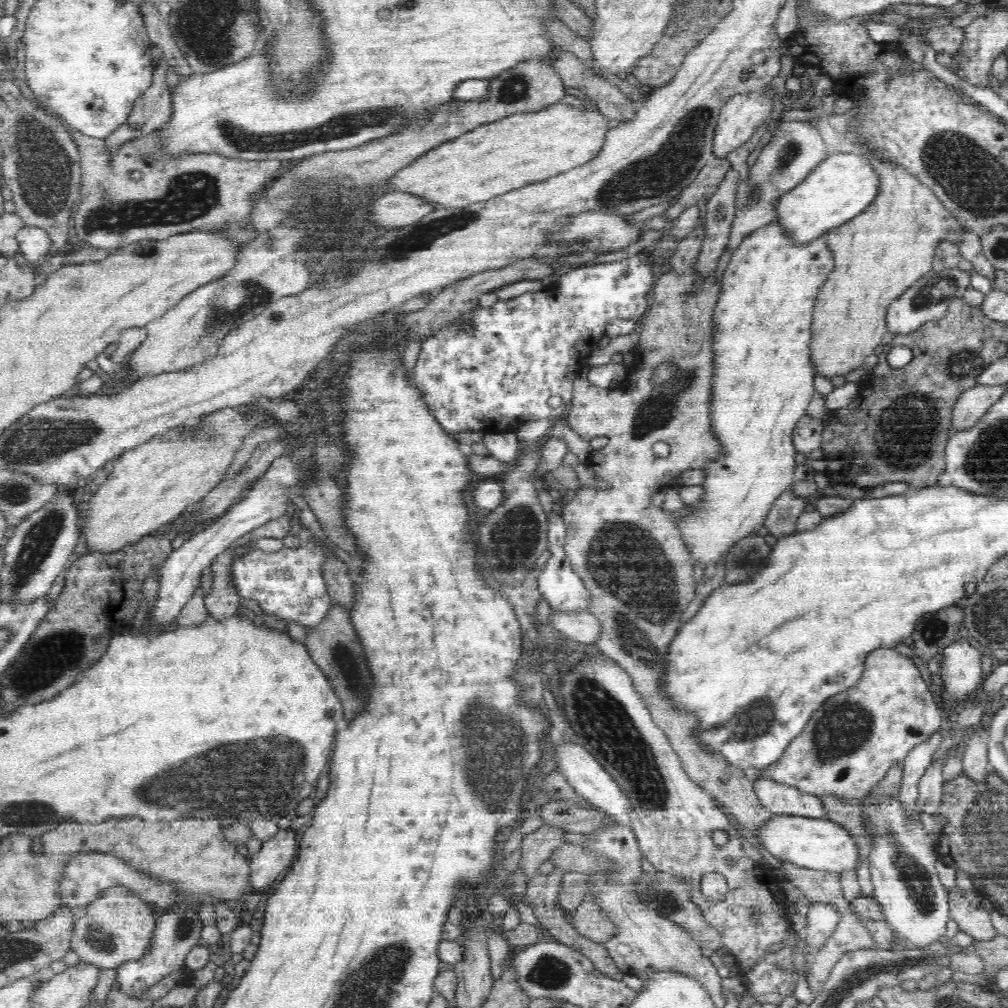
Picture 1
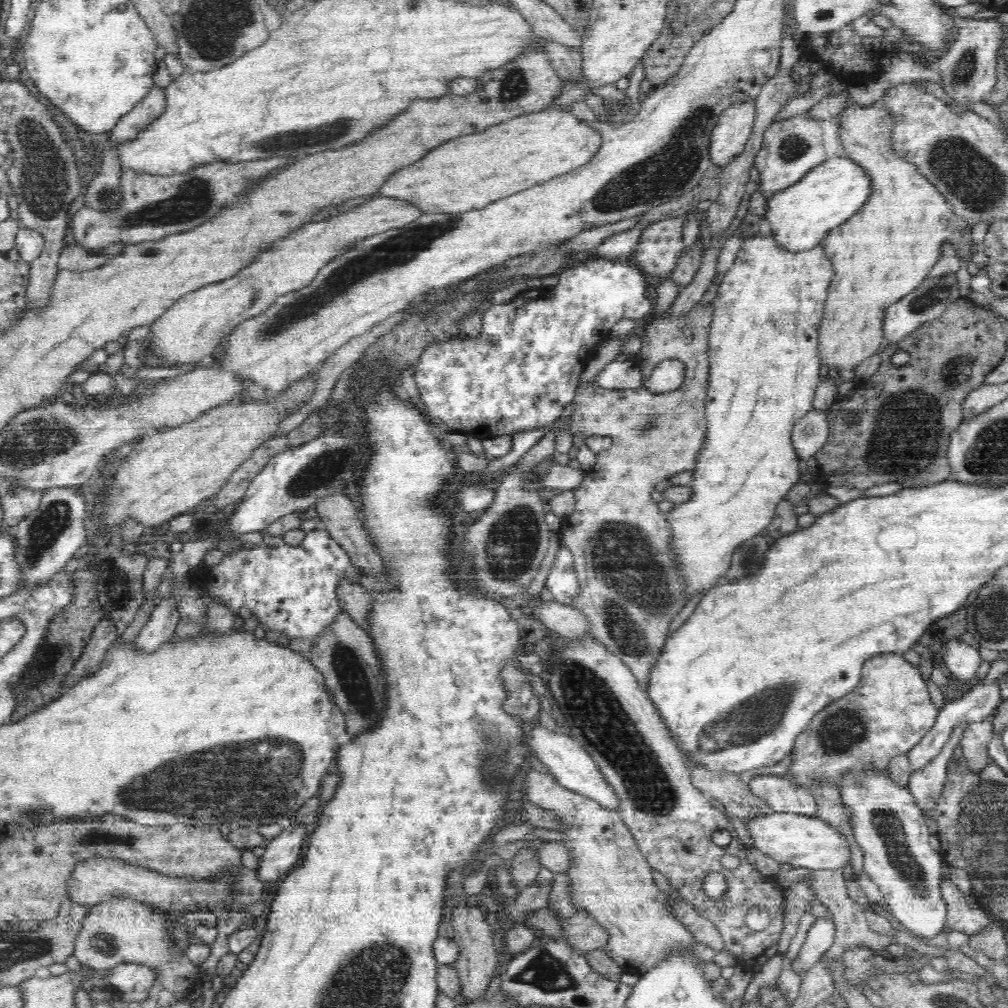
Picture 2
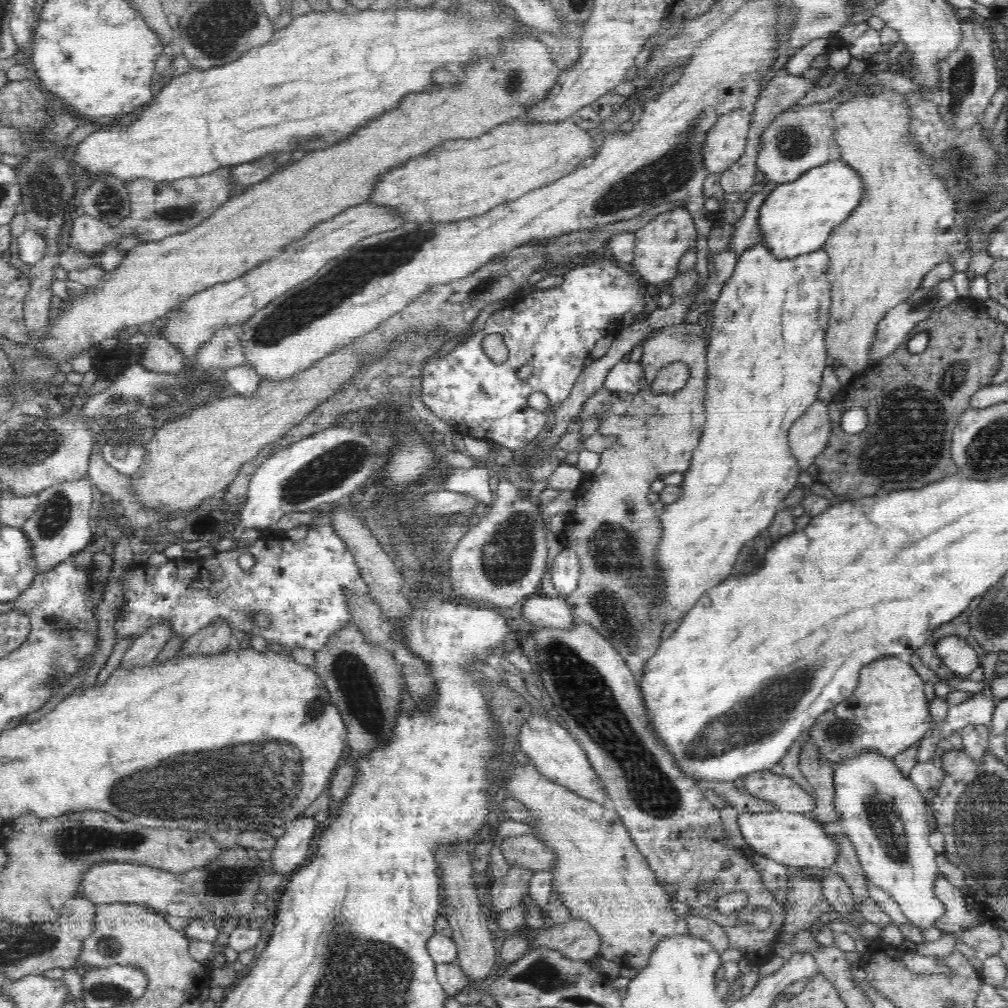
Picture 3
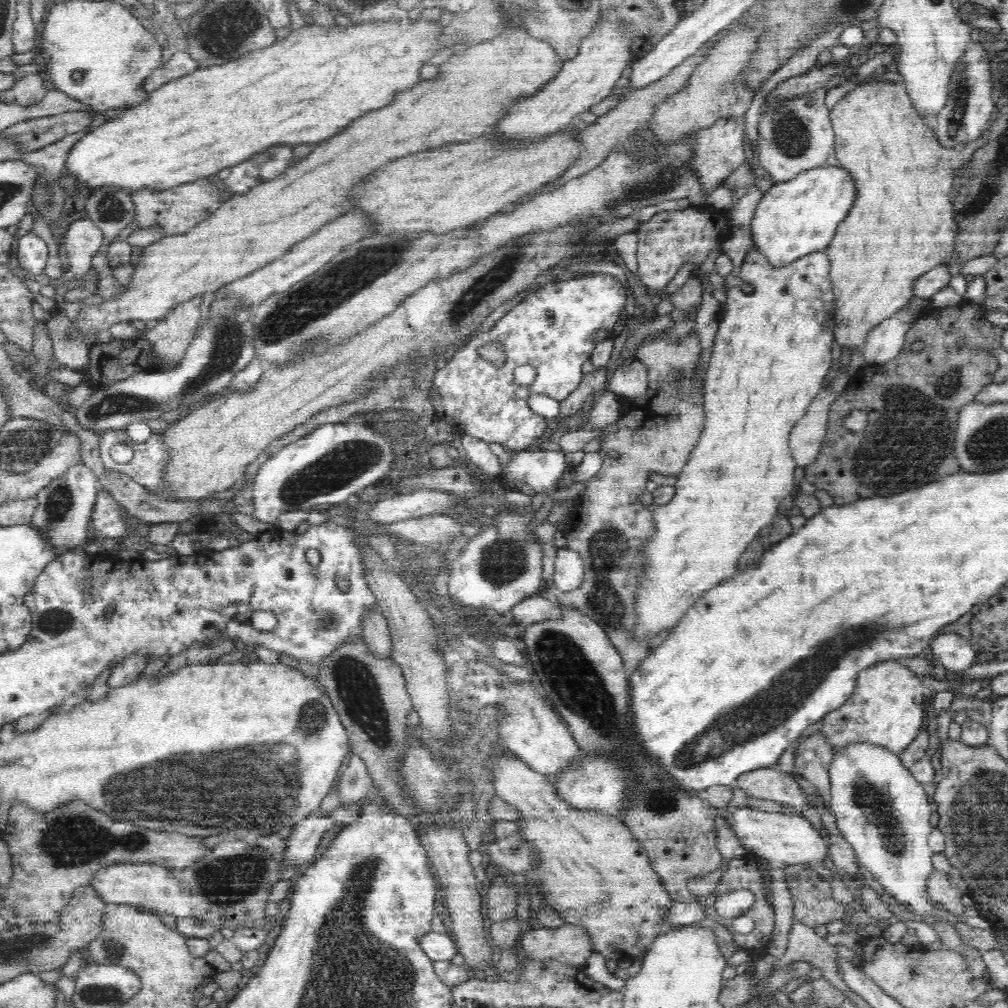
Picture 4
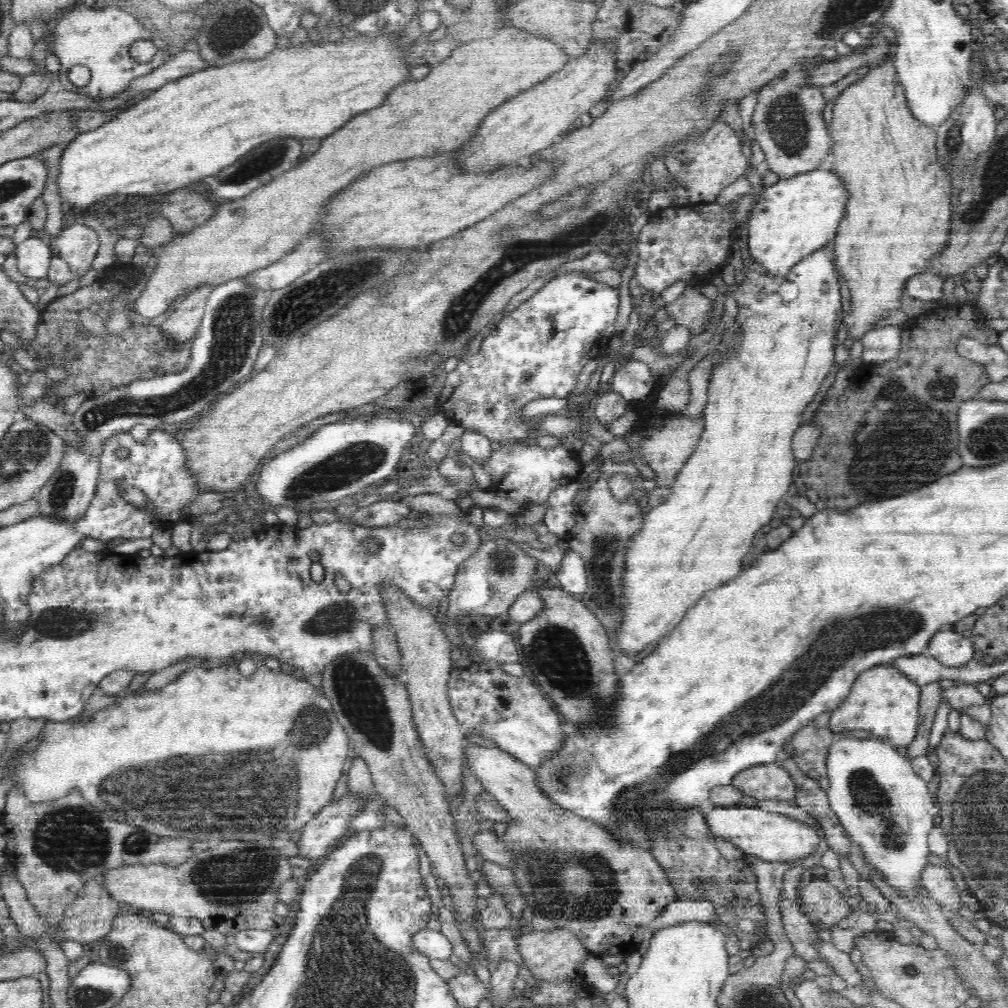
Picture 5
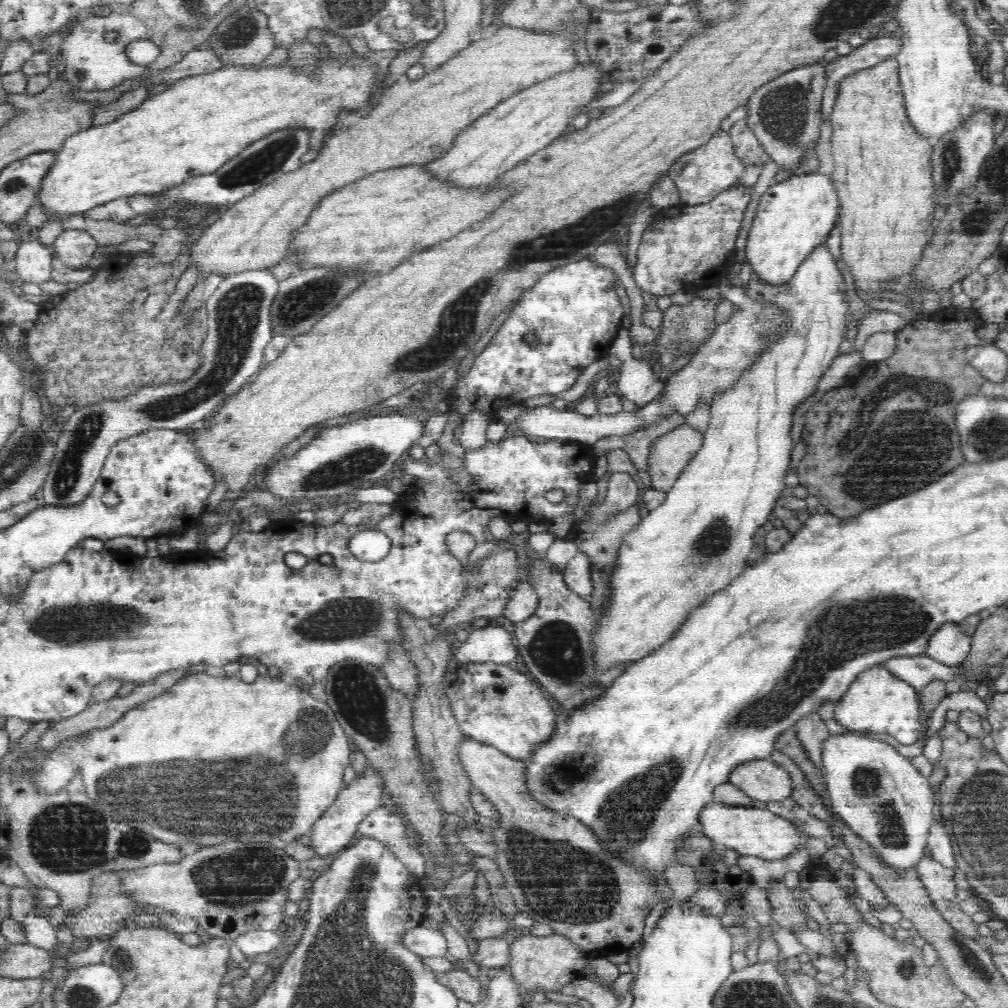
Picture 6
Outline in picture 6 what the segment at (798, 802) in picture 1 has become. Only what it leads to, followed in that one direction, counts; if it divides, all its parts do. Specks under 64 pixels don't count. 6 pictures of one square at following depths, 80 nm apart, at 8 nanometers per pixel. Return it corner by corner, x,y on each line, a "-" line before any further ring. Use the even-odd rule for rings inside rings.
768,760
742,764
730,775
729,782
753,800
772,802
791,797
793,785
788,772

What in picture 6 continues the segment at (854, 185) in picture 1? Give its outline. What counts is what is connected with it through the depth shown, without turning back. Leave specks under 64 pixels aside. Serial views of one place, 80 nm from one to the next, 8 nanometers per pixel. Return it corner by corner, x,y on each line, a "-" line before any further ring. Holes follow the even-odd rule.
814,174
794,175
781,182
773,182
759,200
756,215
745,246
745,259
750,264
760,281
768,285
786,286
792,281
799,264
822,243
826,242
828,234
836,219
840,216
841,204
837,197
836,186
828,176

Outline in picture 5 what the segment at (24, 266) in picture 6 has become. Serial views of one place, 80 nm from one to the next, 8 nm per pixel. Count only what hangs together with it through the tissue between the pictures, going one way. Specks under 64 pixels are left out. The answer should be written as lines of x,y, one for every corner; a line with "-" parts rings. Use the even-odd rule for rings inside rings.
29,237
17,244
16,262
18,271
28,279
46,279
50,260
55,252
40,237

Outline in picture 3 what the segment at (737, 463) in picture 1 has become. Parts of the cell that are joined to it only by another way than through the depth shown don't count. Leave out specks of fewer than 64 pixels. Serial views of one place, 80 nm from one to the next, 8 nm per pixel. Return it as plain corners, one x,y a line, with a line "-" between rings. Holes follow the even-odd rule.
761,241
740,254
734,274
716,300
714,332
707,346
705,427
698,452
693,452
690,466
683,472
680,498
657,513
662,528
658,561
667,579
669,598
664,608
654,613
662,613
670,622
680,620
706,590
730,577
744,543
772,524
784,498
800,486
801,468
792,456
787,436
794,422
816,402
827,366
822,332
830,321
828,280
832,278
826,272
830,272
829,256
823,248
796,257
776,257
-
816,318
820,326
810,324

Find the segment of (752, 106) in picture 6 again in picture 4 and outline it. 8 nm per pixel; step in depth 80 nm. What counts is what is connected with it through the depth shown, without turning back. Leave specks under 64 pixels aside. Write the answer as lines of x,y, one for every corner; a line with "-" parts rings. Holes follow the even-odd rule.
818,89
793,99
766,105
759,115
757,166
768,171
774,182
796,178
801,172
822,167
835,146
835,132
828,108
824,106
826,89

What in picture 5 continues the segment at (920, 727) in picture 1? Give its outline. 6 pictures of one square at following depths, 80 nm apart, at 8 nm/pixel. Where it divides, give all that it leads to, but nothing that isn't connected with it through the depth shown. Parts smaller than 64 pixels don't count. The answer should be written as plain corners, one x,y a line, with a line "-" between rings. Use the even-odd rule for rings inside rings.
890,663
878,664
859,673
840,707
832,711
830,726
840,730
868,730
874,736
888,738
890,746
908,747
918,732
921,685
910,680
901,669

